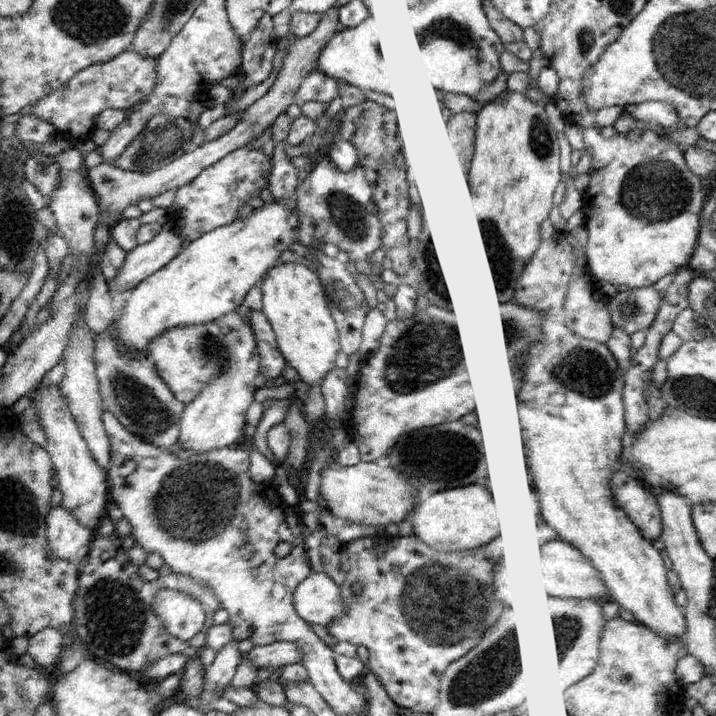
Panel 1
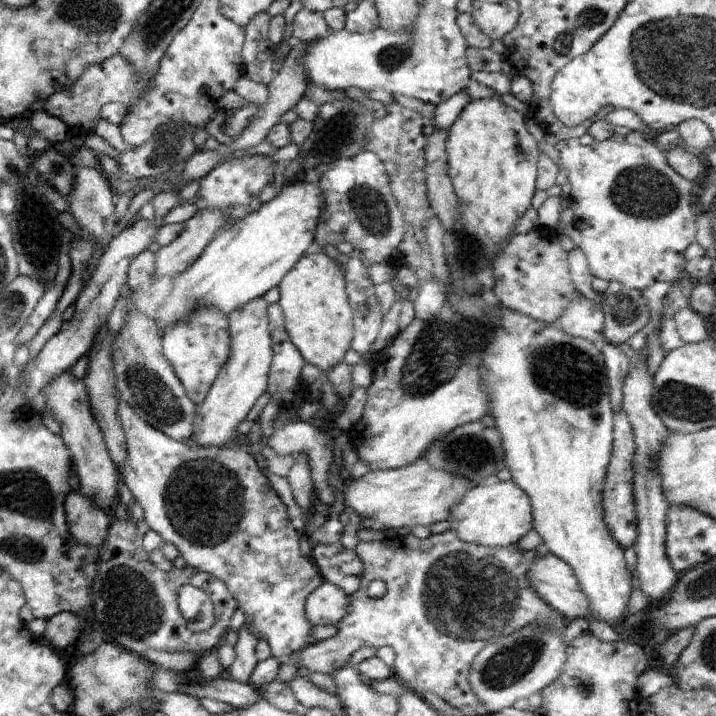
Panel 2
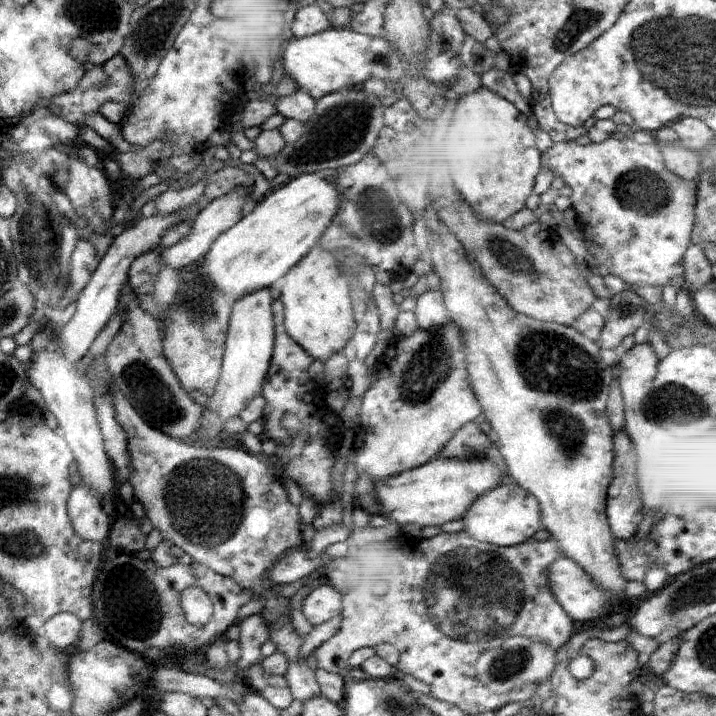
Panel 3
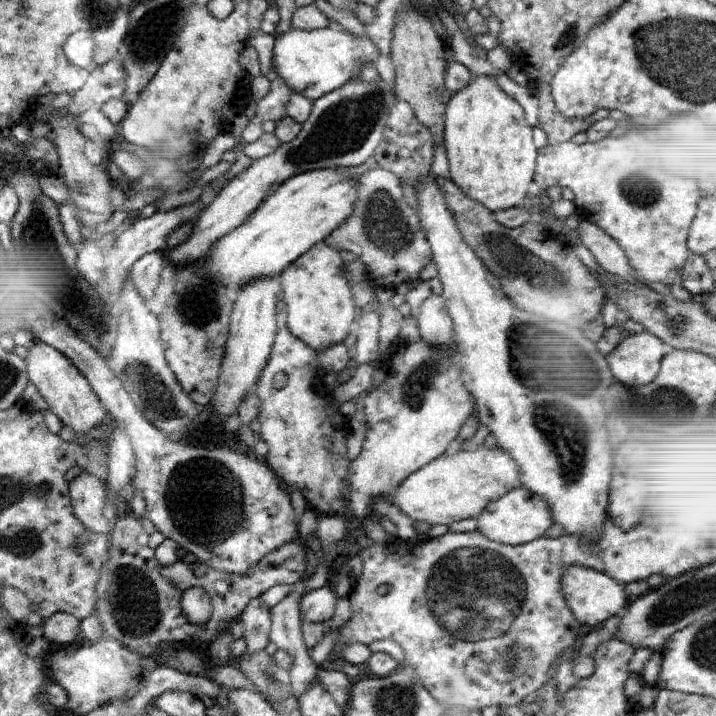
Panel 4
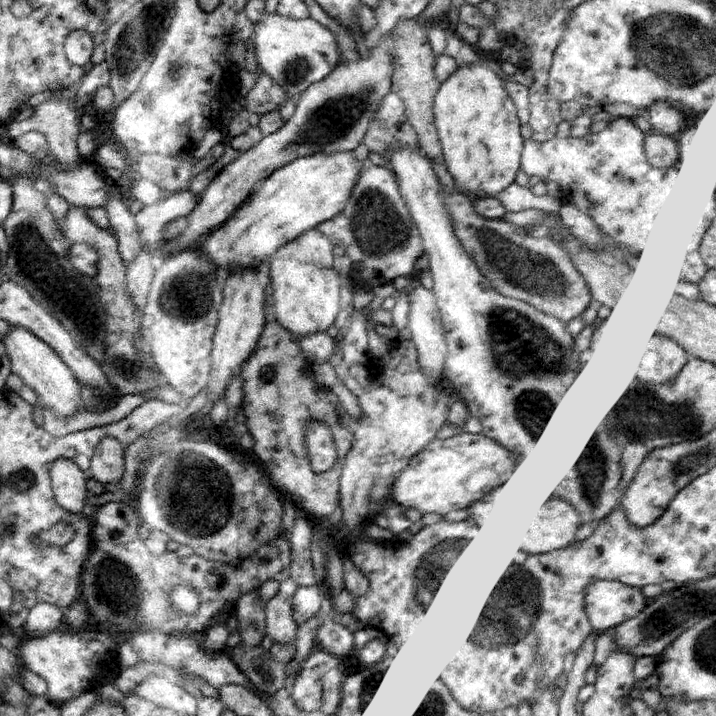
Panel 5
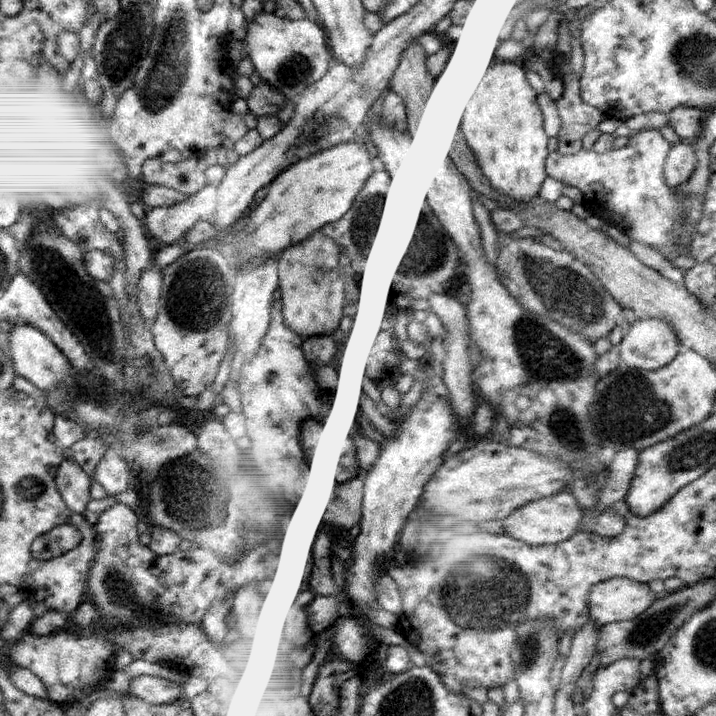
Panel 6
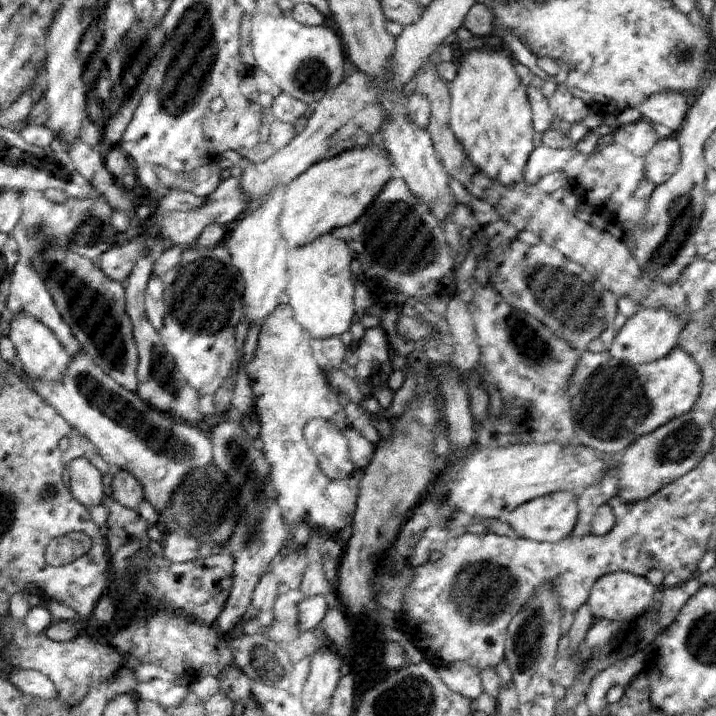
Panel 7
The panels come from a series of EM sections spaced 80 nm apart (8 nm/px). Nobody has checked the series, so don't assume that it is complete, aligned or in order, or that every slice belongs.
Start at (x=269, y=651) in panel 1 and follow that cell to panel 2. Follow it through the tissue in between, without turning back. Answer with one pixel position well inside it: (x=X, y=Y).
(x=444, y=600)

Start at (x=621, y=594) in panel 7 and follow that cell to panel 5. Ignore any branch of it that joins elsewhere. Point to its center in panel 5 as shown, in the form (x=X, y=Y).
(x=608, y=605)

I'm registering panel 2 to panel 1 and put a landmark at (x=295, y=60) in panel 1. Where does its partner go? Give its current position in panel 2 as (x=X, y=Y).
(x=294, y=65)

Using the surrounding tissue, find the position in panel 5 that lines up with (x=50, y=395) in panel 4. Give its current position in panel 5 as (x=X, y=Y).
(x=33, y=385)

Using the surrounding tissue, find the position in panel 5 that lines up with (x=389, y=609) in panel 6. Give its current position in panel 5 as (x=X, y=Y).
(x=369, y=599)

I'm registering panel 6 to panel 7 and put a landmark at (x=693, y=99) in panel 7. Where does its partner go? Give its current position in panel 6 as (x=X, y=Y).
(x=706, y=104)

